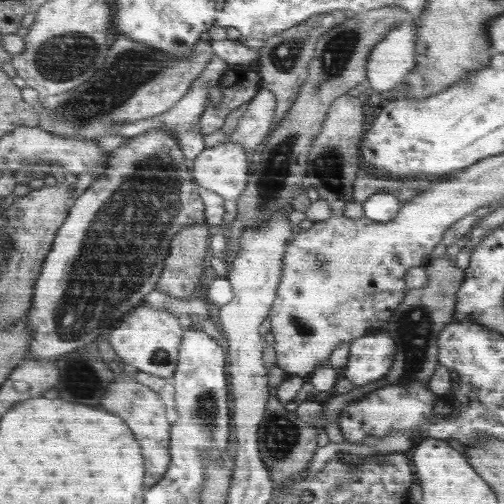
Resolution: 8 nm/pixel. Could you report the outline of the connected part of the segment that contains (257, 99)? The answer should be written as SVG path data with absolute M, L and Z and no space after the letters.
M260 85L254 98L248 103L244 115L240 117L234 134L228 135L222 129L210 136L205 136L206 147L215 147L227 141L242 143L249 154L258 151L273 125L276 97L270 89Z

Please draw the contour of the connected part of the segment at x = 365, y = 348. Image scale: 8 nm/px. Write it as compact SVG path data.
M386 329L352 340L346 364L346 379L358 387L383 378L394 362L394 354L396 343Z

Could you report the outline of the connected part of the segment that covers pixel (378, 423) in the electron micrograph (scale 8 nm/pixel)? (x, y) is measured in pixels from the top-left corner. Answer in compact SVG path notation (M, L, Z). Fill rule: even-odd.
M419 383L412 385L391 385L366 394L364 398L350 402L338 420L338 427L344 435L344 441L362 443L367 436L384 437L392 431L404 431L411 436L412 428L422 424L428 414L432 412L432 406L436 402L436 394L430 391L429 386L422 387Z

